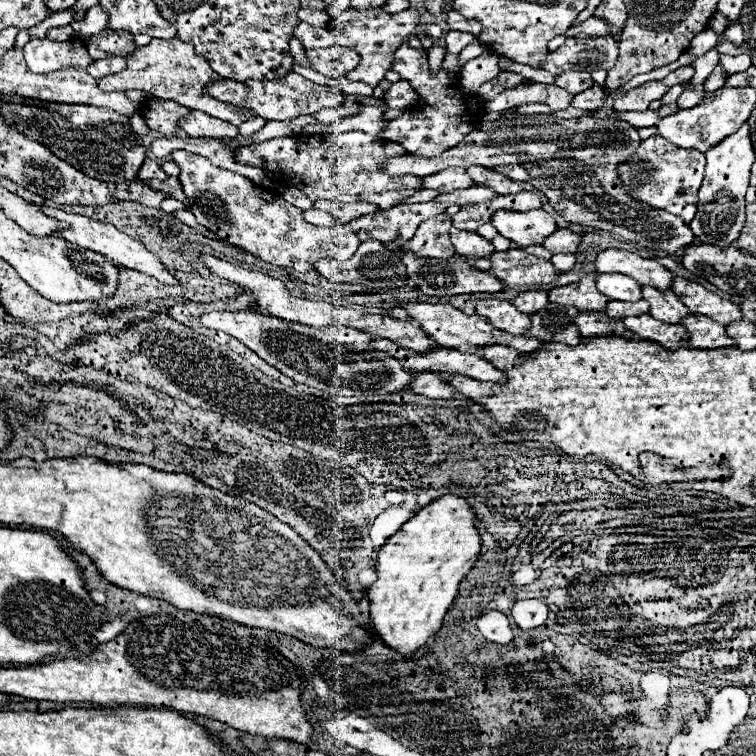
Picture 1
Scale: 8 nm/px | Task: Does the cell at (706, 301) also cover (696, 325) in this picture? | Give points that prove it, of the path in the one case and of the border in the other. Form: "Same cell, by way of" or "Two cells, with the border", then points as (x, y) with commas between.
Two cells, with the border (690, 313), (708, 316), (711, 320), (715, 320), (715, 322), (718, 322), (719, 324), (722, 324), (726, 327)

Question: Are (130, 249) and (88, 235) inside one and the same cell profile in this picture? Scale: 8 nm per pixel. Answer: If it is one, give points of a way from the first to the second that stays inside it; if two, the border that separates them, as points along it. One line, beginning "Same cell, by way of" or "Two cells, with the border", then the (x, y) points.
Same cell, by way of (109, 242)

